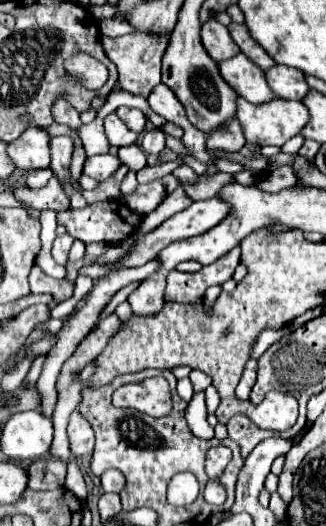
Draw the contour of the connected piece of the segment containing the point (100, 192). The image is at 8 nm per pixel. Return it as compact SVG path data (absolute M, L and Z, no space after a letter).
M122 163L118 171L116 171L110 178L106 179L104 183L98 183L98 187L94 187L92 191L82 191L82 195L86 197L88 203L114 201L114 199L122 197L120 185L122 185L122 179L126 177L128 171L128 167Z

